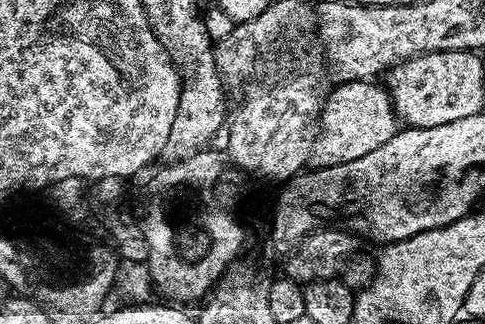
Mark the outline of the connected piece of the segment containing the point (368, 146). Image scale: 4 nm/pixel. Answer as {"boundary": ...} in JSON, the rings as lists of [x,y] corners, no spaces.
{"boundary":[[[350,80],[334,87],[327,92],[317,121],[321,152],[335,164],[351,164],[366,156],[378,157],[390,148],[397,135],[397,117],[386,87],[375,80]]]}

